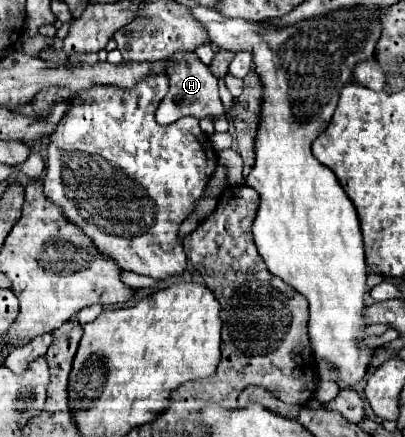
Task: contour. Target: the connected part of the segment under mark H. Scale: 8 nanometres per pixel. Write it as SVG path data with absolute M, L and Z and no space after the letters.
M180 51L180 53L172 55L168 61L168 67L166 67L166 75L170 79L170 91L156 111L156 121L160 125L170 125L186 115L196 117L196 119L204 119L204 117L212 119L212 117L224 115L224 107L222 107L222 101L218 95L218 79L198 59L196 53Z

